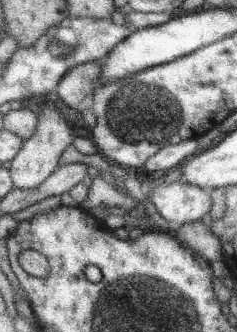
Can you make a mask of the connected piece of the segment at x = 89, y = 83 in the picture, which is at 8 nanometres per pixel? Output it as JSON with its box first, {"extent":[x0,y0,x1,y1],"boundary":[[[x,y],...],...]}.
{"extent":[56,61,101,108],"boundary":[[[91,61],[71,67],[56,86],[57,96],[70,108],[77,105],[87,94],[93,92],[101,77],[101,62]]]}

